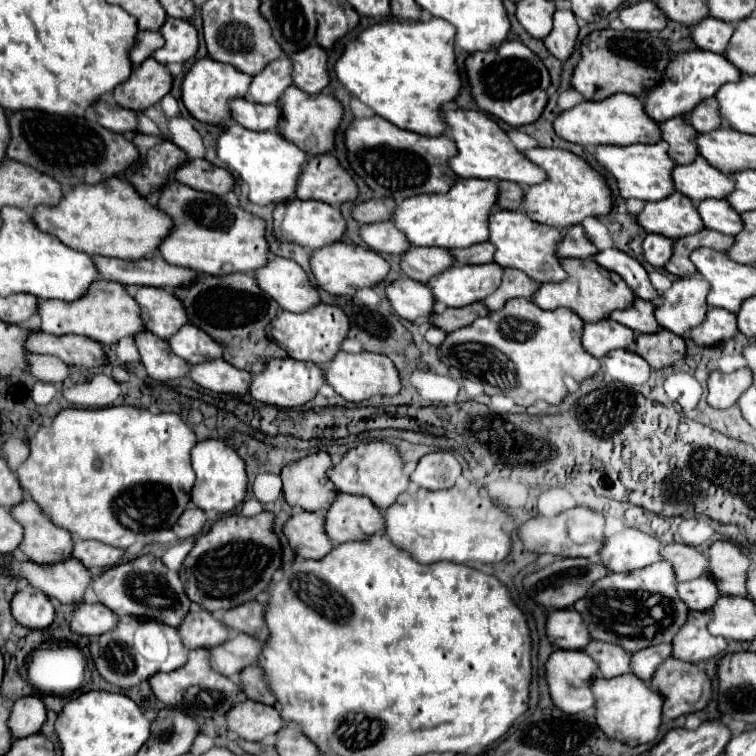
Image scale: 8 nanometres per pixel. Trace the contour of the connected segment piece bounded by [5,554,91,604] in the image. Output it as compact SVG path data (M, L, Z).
M7 554L5 558L15 576L25 578L47 598L63 604L83 602L83 594L91 584L89 570L85 570L85 566L73 558L57 564L33 564L31 560L19 562L13 554Z

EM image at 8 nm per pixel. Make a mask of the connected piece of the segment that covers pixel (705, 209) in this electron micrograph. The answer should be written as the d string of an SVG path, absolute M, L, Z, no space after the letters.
M703 200L699 202L697 210L705 222L705 228L711 228L729 236L737 236L743 228L741 216L729 206L727 200Z

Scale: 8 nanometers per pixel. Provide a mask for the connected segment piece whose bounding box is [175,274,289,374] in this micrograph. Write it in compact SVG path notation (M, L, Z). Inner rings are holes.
M225 274L225 276L201 276L197 282L177 288L175 296L185 304L189 322L197 328L203 328L209 336L227 346L225 360L247 372L265 370L267 358L289 358L273 340L267 338L265 328L269 322L281 314L281 306L265 294L253 274ZM249 336L249 344L247 344Z

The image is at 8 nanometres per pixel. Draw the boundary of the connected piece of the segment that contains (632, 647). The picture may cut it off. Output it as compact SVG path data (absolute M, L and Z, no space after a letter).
M665 560L633 572L609 572L573 606L581 612L593 640L617 644L627 652L637 652L663 642L669 644L687 618L685 604L677 600L677 580L673 576L673 568Z

